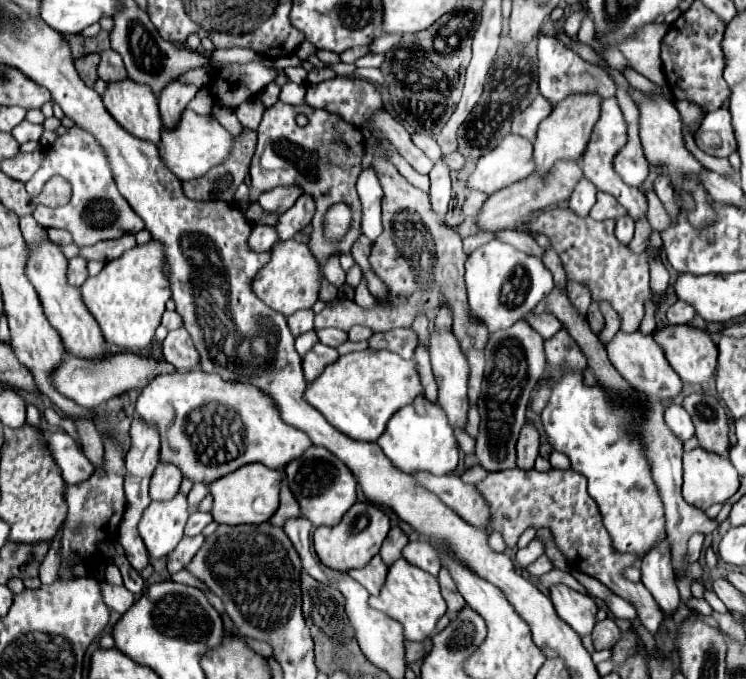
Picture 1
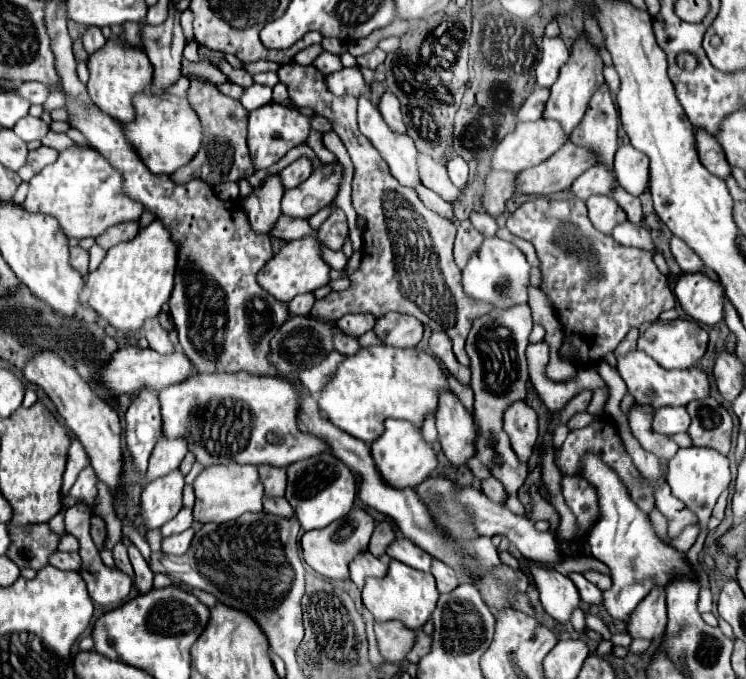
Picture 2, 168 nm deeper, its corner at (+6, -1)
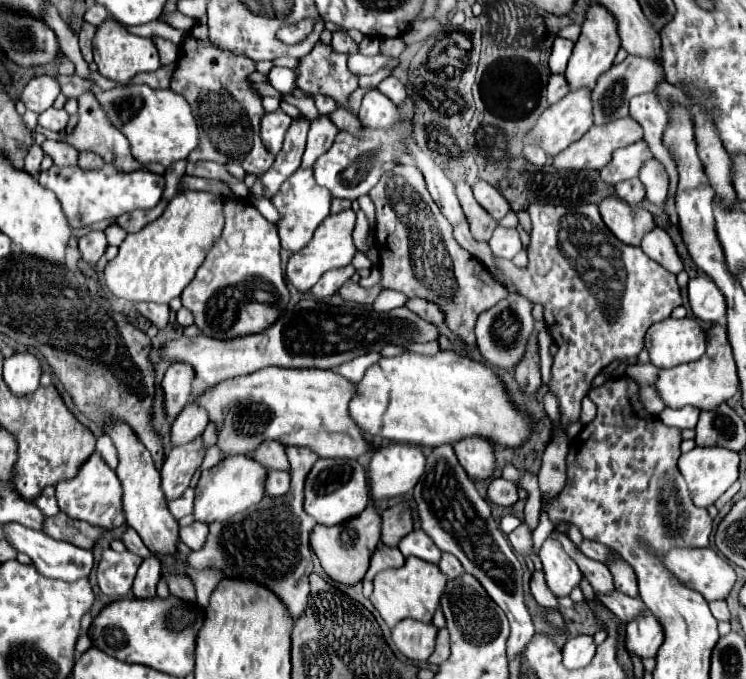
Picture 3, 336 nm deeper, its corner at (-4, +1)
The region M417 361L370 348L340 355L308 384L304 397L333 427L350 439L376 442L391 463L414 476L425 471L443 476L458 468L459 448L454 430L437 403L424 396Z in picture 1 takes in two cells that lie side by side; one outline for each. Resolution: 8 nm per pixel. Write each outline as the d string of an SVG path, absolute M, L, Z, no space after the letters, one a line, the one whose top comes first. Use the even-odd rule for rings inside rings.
M367 348L362 351L340 355L335 363L324 367L323 373L315 378L315 381L312 381L311 384L308 384L304 397L317 411L323 414L324 419L327 419L333 427L348 435L350 439L376 442L379 436L384 433L387 422L396 411L425 395L425 389L423 388L415 359L403 359L403 357L391 351Z
M422 396L393 414L376 443L399 471L412 476L420 471L443 476L454 473L459 467L460 449L453 432L441 406Z

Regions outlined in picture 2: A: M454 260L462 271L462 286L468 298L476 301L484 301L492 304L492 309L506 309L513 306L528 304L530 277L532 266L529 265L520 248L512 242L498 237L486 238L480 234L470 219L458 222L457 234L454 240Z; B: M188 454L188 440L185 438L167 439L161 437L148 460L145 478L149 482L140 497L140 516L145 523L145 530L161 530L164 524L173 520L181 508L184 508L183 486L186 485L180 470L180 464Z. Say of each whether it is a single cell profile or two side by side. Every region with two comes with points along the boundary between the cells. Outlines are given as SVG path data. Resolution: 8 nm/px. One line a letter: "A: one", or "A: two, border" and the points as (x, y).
A: two, border (484, 239), (472, 254), (461, 269)
B: two, border (177, 469), (163, 476), (149, 483)

